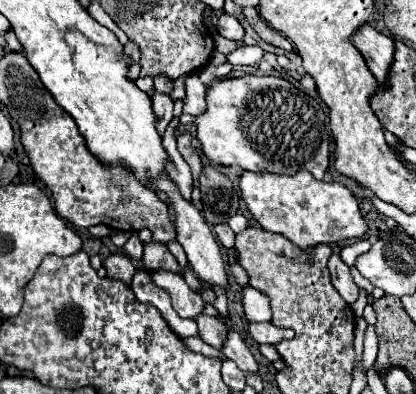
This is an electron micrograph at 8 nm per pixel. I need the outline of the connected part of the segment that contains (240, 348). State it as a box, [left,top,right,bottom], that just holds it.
[222,331,258,375]

